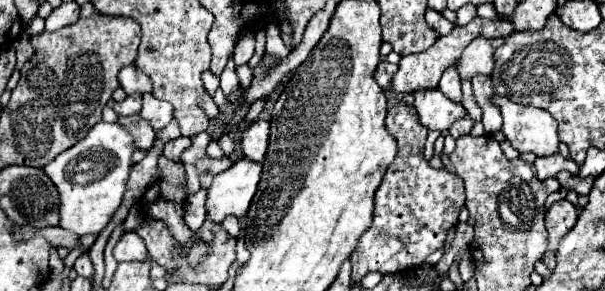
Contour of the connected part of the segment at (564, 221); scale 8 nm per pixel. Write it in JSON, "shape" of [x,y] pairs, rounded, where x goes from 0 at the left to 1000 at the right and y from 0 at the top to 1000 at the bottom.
{"shape":[[[940,691],[914,698],[911,718],[904,725],[901,780],[904,780],[904,801],[907,801],[907,856],[898,876],[898,904],[904,918],[917,918],[921,842],[924,842],[927,814],[947,787],[947,773],[954,766],[954,746],[957,746],[957,732],[954,732],[954,718]]]}

